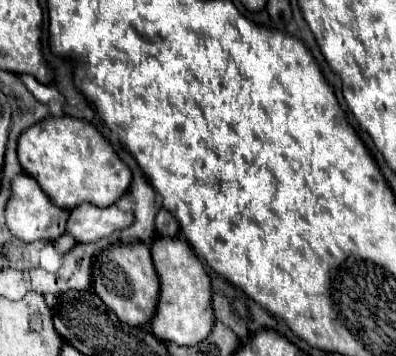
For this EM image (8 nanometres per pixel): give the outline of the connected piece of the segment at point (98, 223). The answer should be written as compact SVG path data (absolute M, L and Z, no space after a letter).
M82 204L70 212L68 232L78 242L96 242L110 236L116 230L132 226L132 212L122 212L116 204L100 208L94 204Z

